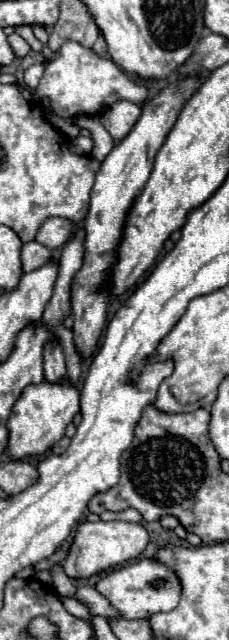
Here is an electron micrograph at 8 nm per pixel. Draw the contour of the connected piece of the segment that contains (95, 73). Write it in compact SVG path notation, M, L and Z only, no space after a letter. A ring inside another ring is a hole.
M66 42L58 50L58 58L46 62L46 72L38 86L38 92L44 92L50 98L52 110L60 118L74 118L78 114L98 114L112 102L112 98L114 102L130 100L142 106L148 96L148 90L140 80L120 70L110 58L100 58L78 42Z

